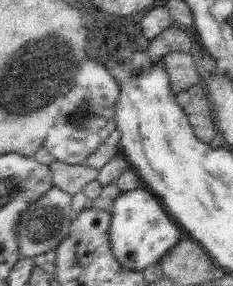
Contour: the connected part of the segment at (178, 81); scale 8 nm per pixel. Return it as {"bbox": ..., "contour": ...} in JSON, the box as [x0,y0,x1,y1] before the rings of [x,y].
{"bbox":[163,52,202,94],"contour":[[[171,52],[163,58],[163,61],[170,79],[172,94],[186,92],[202,80],[191,53]]]}

